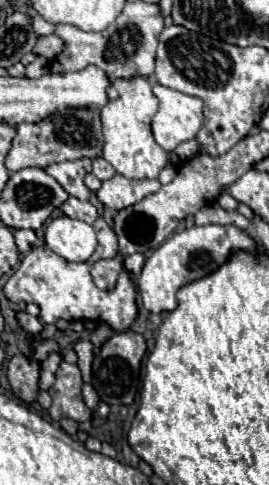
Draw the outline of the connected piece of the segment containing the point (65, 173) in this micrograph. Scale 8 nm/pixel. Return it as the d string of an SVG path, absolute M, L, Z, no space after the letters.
M88 157L76 159L76 161L62 161L62 163L52 163L44 171L50 173L68 195L78 197L80 201L90 199L90 189L84 185L84 175L90 173L92 161Z

